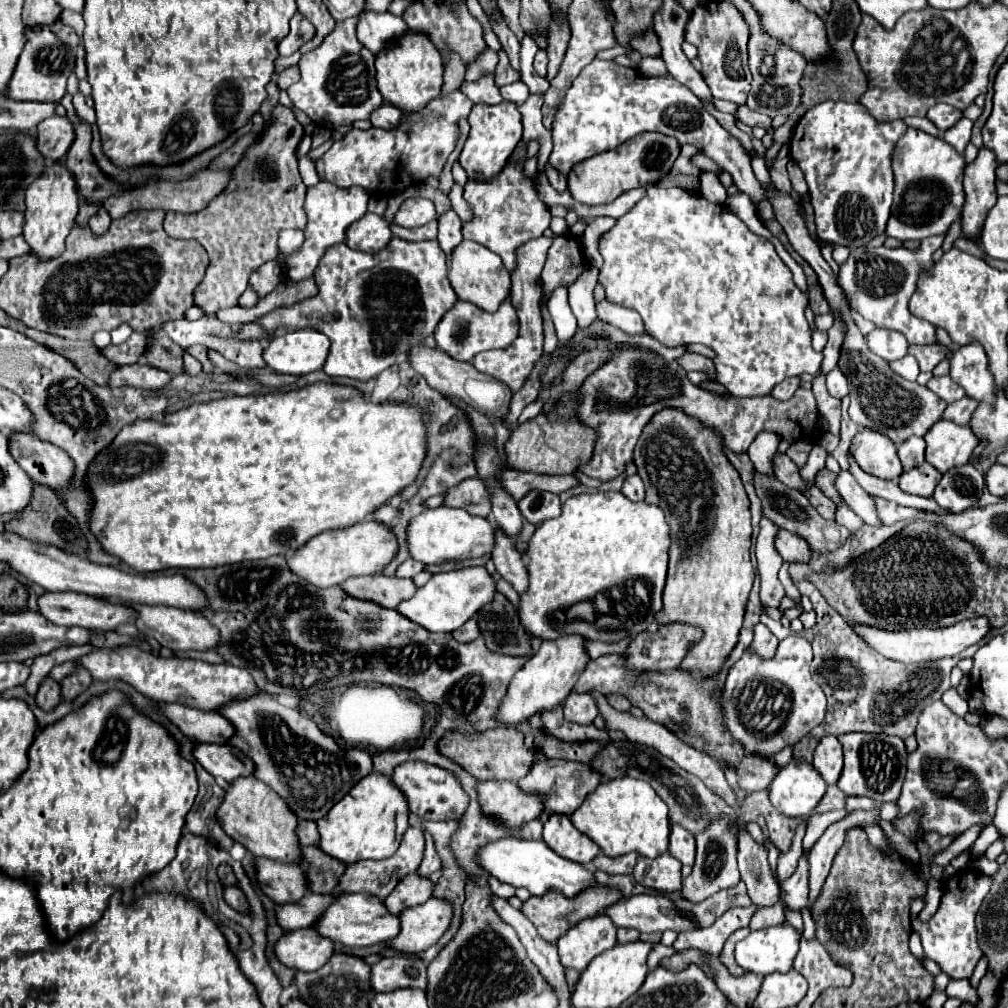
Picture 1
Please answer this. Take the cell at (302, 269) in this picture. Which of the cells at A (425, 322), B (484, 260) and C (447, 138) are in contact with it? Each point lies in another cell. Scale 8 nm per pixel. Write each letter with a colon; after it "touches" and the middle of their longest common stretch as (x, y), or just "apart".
A: touches (323, 253)
B: apart
C: touches (346, 186)

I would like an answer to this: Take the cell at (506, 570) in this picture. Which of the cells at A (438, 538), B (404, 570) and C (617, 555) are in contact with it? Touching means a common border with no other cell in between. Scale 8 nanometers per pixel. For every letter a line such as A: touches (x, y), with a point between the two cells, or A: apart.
A: touches (493, 540)
B: apart
C: touches (526, 571)

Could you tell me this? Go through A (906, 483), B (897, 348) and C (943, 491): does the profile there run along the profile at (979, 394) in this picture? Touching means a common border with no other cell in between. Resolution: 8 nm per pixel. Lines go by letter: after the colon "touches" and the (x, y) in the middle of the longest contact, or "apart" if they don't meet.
A: apart
B: apart
C: apart

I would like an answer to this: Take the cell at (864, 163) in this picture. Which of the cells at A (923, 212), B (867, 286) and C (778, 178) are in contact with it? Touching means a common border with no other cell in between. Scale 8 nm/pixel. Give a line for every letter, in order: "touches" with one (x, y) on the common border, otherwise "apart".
A: touches (893, 179)
B: touches (857, 247)
C: touches (789, 151)

